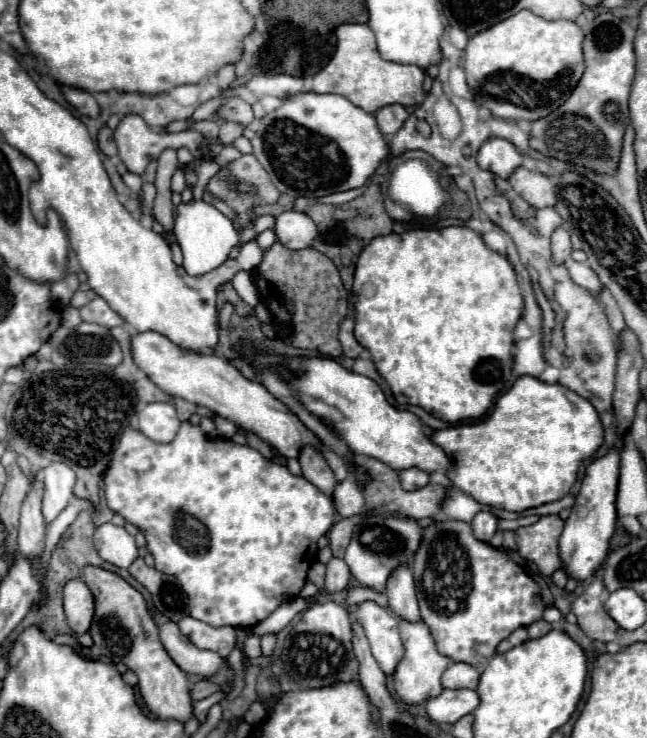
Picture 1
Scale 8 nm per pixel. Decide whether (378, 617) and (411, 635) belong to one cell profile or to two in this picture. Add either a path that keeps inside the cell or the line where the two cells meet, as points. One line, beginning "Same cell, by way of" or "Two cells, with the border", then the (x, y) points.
Two cells, with the border (392, 675), (404, 651), (403, 642), (399, 633), (400, 620)

